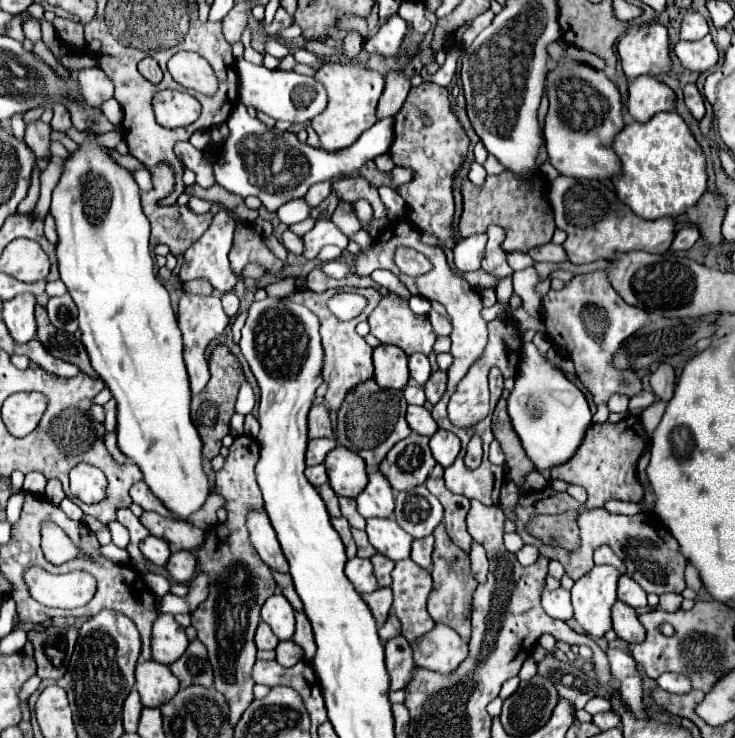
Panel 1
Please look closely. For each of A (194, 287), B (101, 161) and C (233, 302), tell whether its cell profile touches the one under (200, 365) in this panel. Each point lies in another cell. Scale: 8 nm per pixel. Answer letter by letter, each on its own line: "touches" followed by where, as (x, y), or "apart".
A: touches (198, 294)
B: touches (182, 355)
C: touches (223, 308)

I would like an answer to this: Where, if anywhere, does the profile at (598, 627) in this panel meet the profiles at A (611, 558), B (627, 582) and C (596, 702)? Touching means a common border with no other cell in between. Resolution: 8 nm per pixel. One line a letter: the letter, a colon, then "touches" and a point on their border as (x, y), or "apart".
A: touches (610, 565)
B: touches (616, 586)
C: apart

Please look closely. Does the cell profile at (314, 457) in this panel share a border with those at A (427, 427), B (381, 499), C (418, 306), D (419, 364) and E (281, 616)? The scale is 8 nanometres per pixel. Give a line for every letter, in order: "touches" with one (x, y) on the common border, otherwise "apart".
A: apart
B: apart
C: apart
D: apart
E: apart

